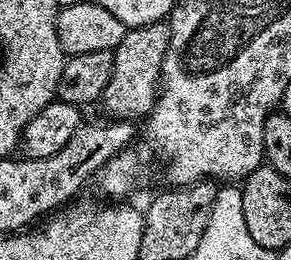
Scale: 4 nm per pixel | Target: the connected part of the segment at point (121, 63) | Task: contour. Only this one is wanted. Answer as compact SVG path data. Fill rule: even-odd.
M162 21L146 27L126 30L123 41L119 41L119 45L112 52L113 72L99 100L100 106L105 106L106 116L130 121L137 121L137 118L140 120L148 116L157 101L161 85L163 57L168 48L168 22Z

